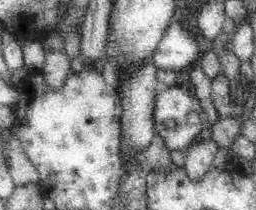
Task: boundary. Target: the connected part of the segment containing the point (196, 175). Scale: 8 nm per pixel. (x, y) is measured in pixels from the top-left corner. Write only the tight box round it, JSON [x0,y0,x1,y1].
[184,138,219,183]

